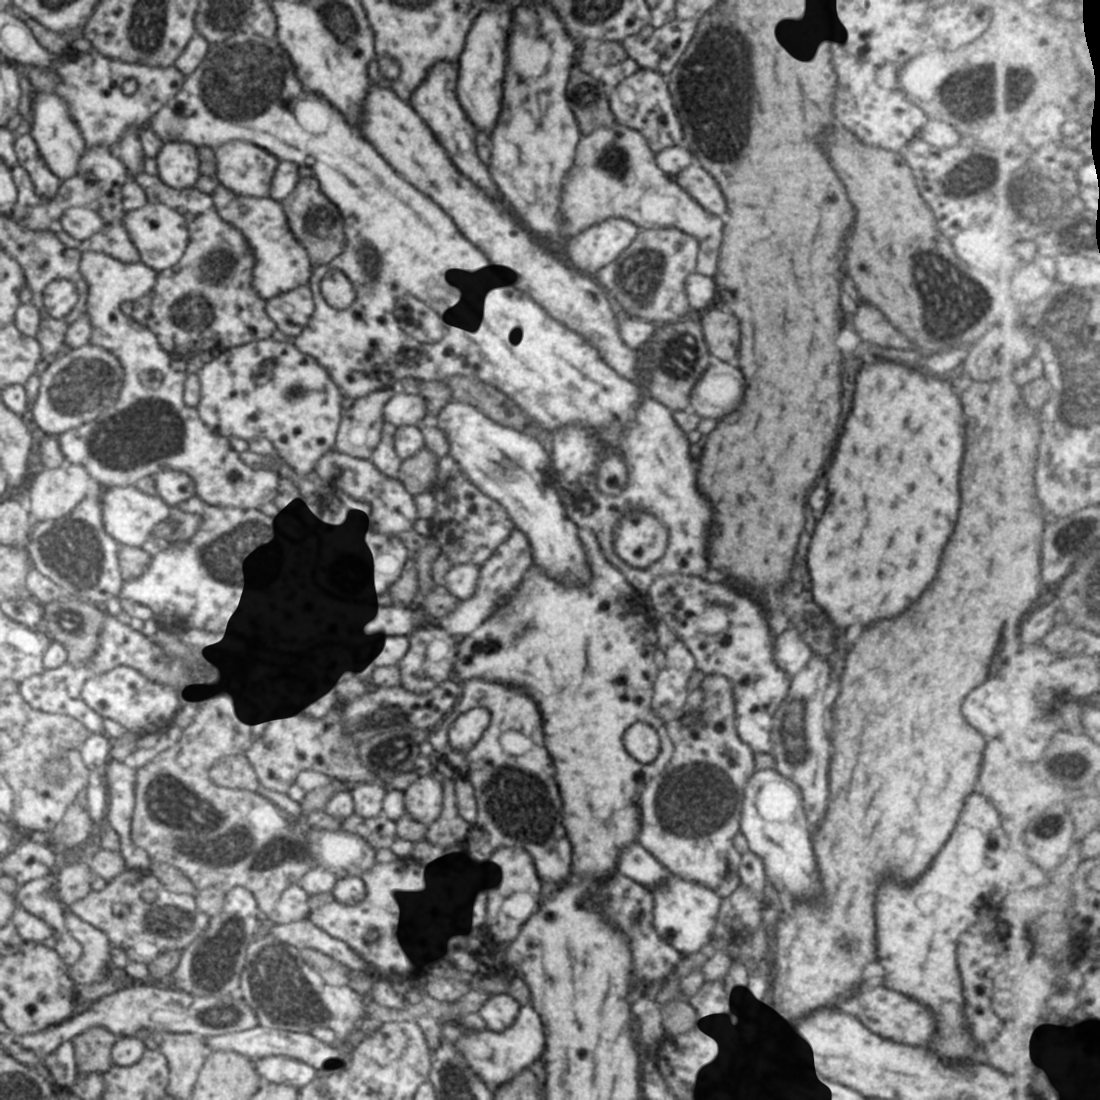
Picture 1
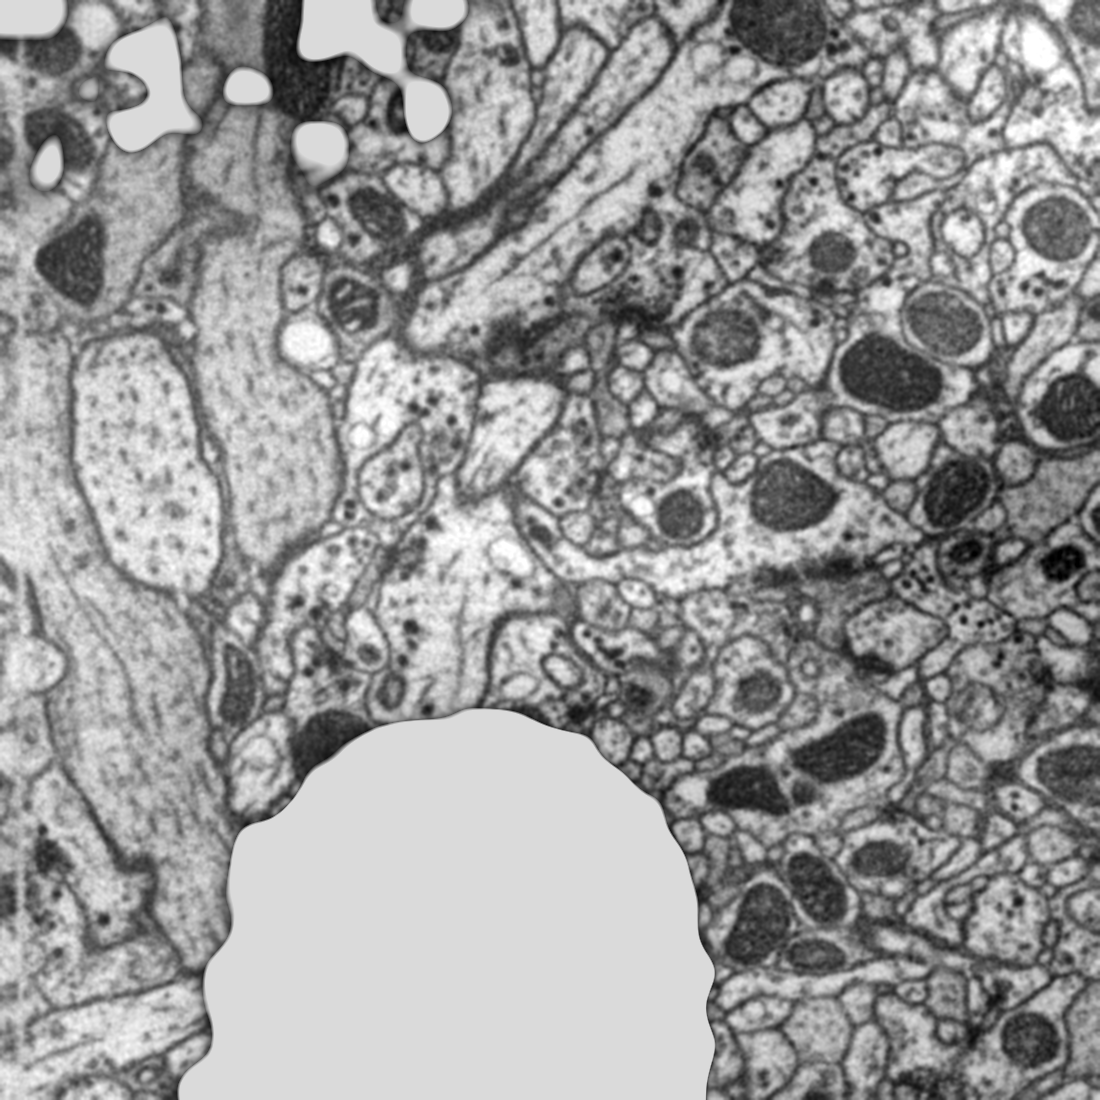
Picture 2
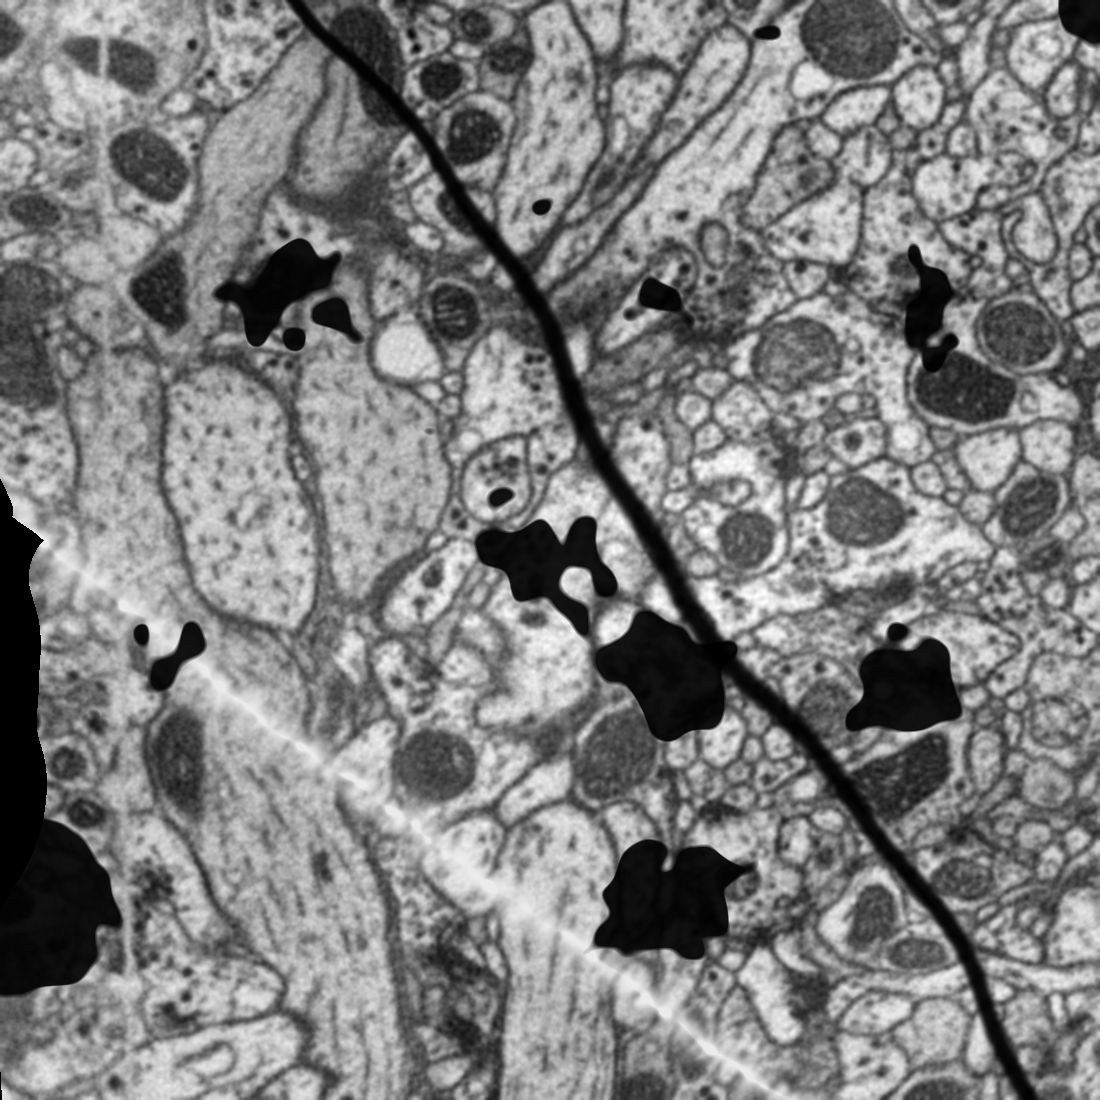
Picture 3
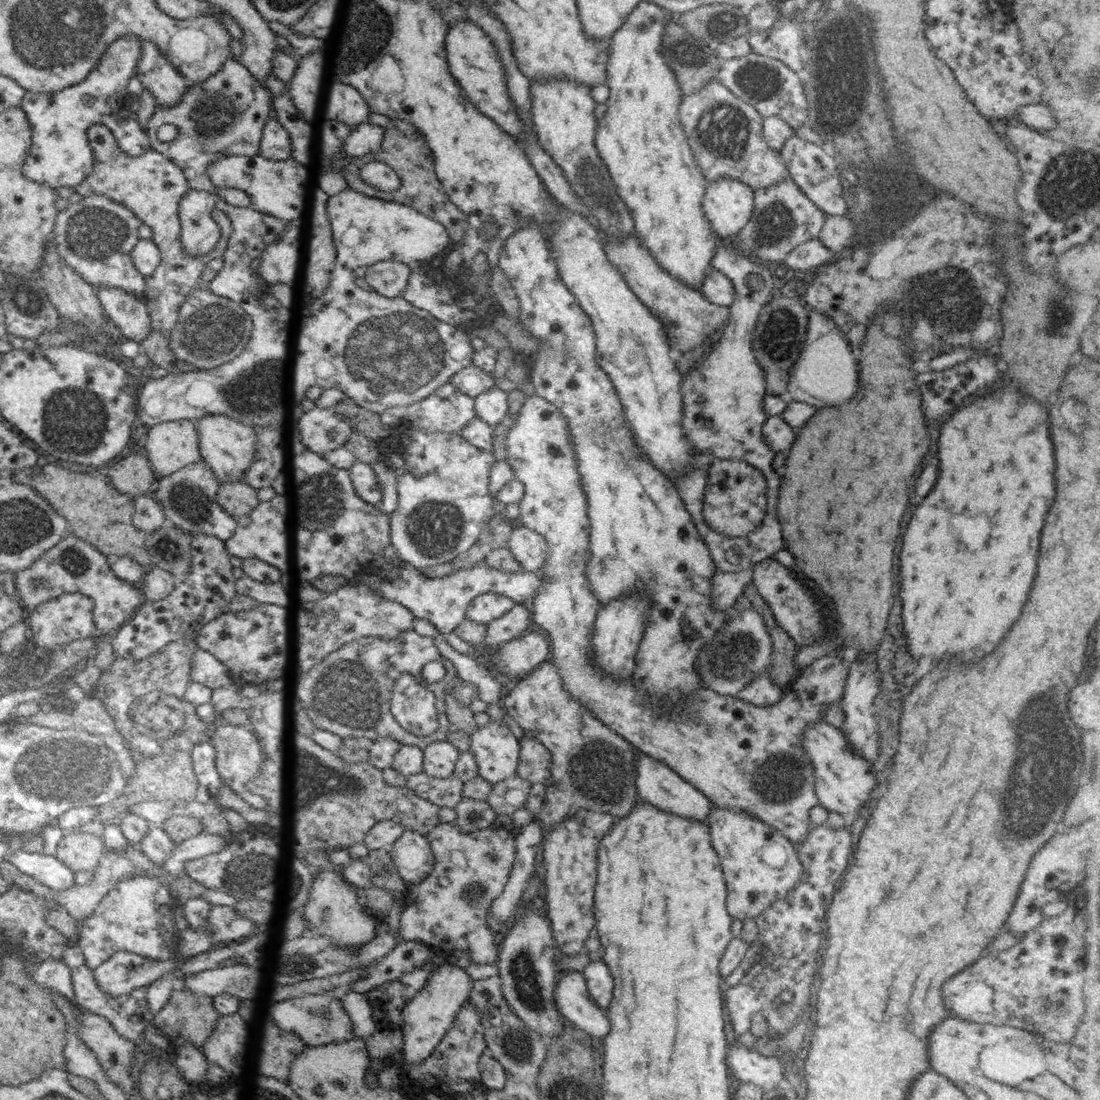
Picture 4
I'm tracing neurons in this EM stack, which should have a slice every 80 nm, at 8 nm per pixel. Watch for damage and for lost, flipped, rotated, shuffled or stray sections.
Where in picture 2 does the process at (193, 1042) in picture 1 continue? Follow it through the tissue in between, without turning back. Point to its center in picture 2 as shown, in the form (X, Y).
(859, 1000)

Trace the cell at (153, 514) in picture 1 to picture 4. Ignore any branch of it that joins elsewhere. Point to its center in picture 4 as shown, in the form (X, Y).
(226, 447)

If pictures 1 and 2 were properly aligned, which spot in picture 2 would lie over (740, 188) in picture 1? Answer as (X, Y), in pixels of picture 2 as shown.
(282, 139)

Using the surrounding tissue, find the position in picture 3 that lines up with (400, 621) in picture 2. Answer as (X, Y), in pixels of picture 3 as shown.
(502, 630)

